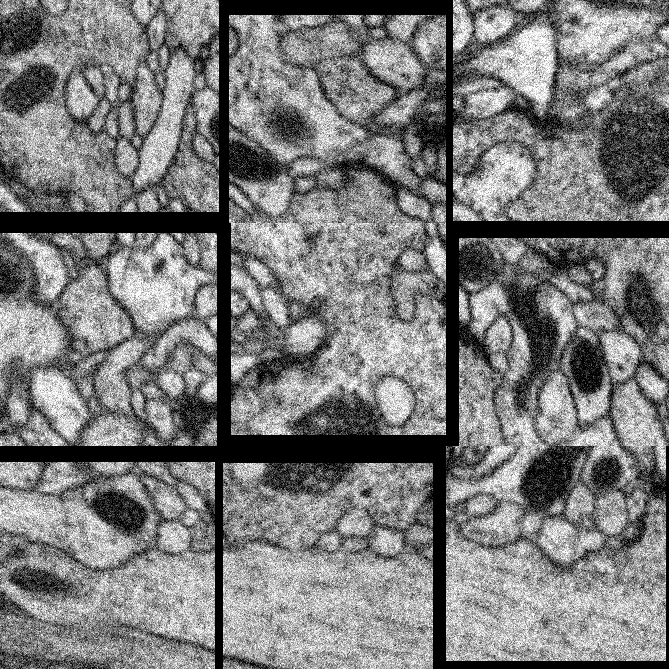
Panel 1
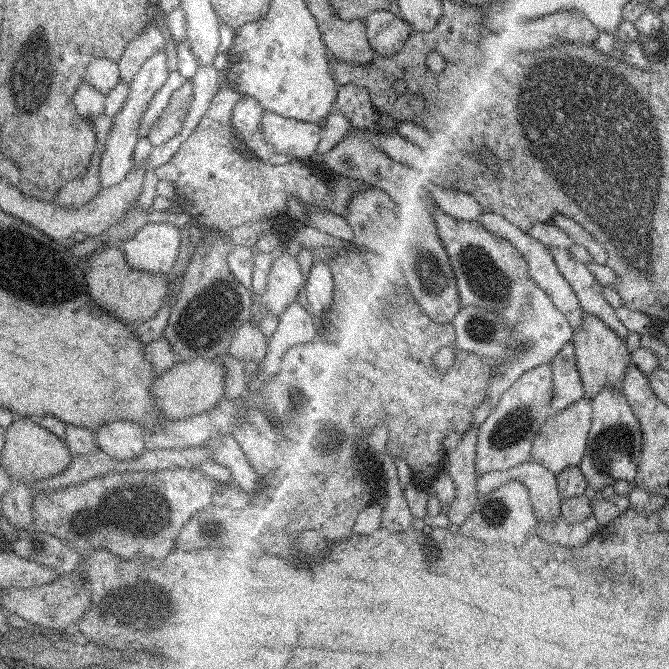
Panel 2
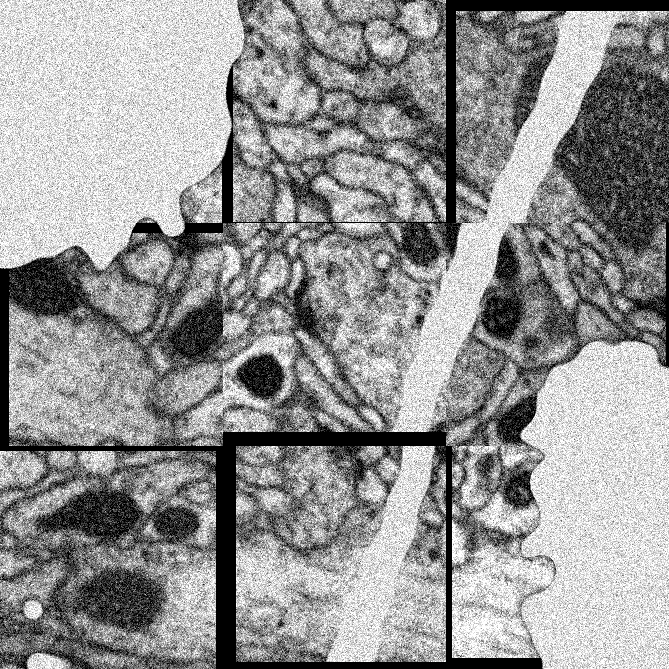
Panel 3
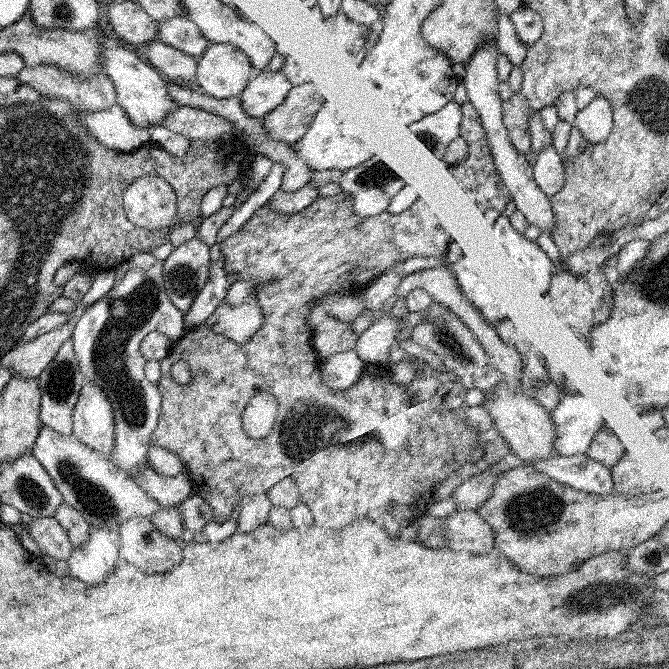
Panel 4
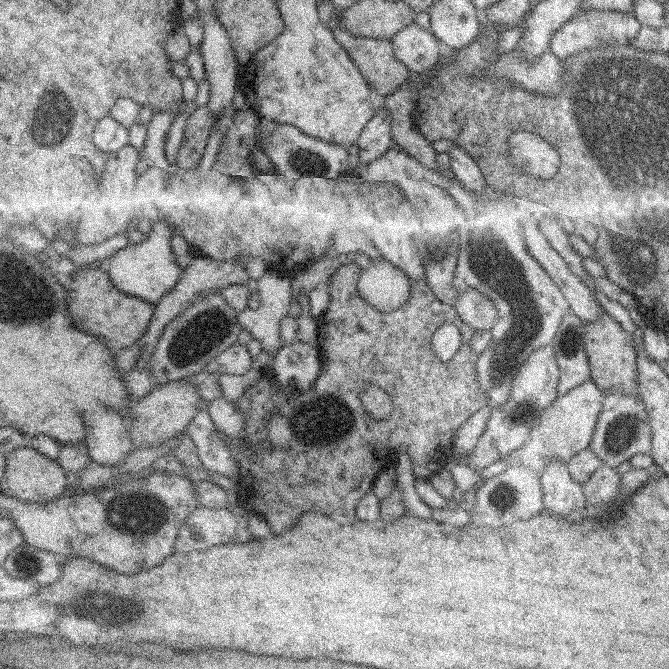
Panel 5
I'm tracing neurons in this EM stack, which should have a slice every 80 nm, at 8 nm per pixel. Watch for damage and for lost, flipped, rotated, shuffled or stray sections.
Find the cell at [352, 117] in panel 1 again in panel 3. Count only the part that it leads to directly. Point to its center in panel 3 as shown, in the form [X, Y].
[343, 43]

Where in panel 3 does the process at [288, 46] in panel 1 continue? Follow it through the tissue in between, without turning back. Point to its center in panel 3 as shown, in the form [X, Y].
[356, 2]

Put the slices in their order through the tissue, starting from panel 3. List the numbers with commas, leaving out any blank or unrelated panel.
3, 2, 5, 4, 1

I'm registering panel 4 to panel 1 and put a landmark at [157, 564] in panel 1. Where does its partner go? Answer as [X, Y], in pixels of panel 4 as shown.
[493, 565]

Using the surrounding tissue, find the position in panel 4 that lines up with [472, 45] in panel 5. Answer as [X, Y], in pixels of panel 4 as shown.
[206, 95]

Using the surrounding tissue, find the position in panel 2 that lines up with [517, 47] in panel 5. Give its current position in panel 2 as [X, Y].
[486, 35]

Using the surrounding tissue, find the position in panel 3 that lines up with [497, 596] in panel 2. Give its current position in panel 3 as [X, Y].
[525, 582]

